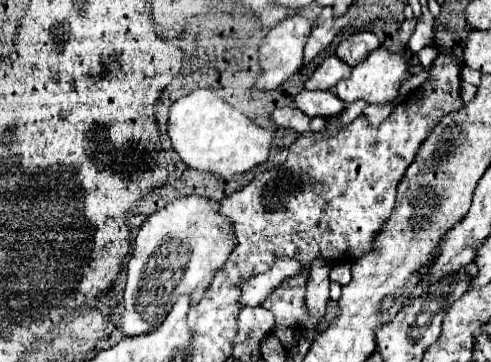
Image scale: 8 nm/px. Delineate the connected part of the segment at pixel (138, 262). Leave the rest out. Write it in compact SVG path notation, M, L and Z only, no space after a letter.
M186 196L154 212L140 228L128 262L128 280L124 290L124 336L138 336L158 328L174 302L188 294L192 304L200 302L214 274L228 260L236 246L232 222L220 216L216 200L204 196Z

